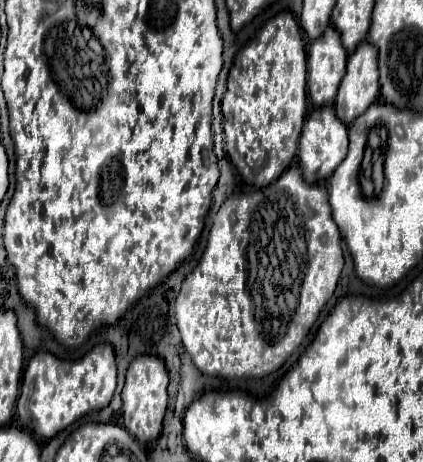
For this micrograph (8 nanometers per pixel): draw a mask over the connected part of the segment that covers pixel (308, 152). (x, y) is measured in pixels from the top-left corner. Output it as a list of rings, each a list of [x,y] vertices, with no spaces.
[[[332,105],[318,107],[306,117],[308,127],[304,125],[302,137],[298,143],[298,161],[304,171],[304,177],[308,183],[314,181],[324,181],[328,175],[334,173],[334,167],[346,157],[346,147],[348,147],[348,127],[338,119],[336,111]]]

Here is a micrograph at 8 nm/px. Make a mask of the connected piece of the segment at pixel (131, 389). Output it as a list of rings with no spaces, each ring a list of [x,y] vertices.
[[[136,355],[126,371],[126,385],[122,389],[122,419],[124,427],[140,441],[150,443],[162,431],[162,419],[168,405],[168,369],[156,355]]]

